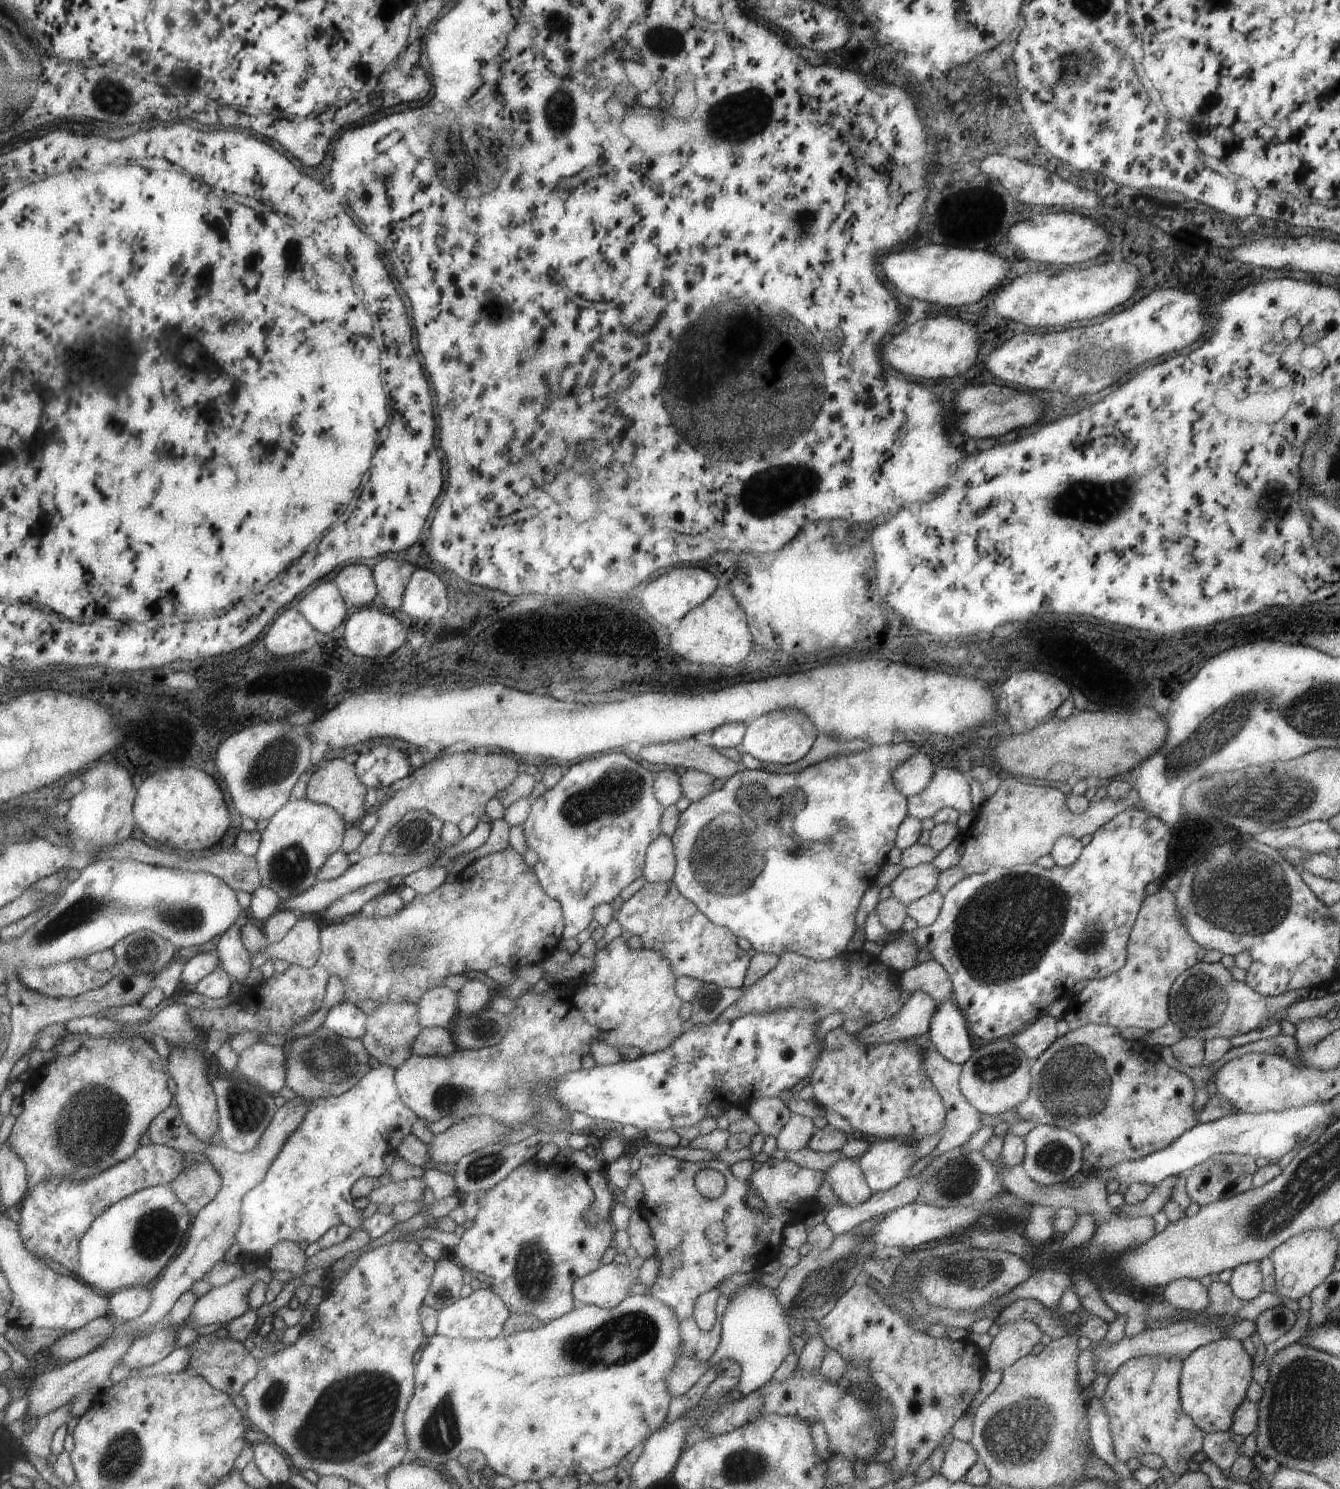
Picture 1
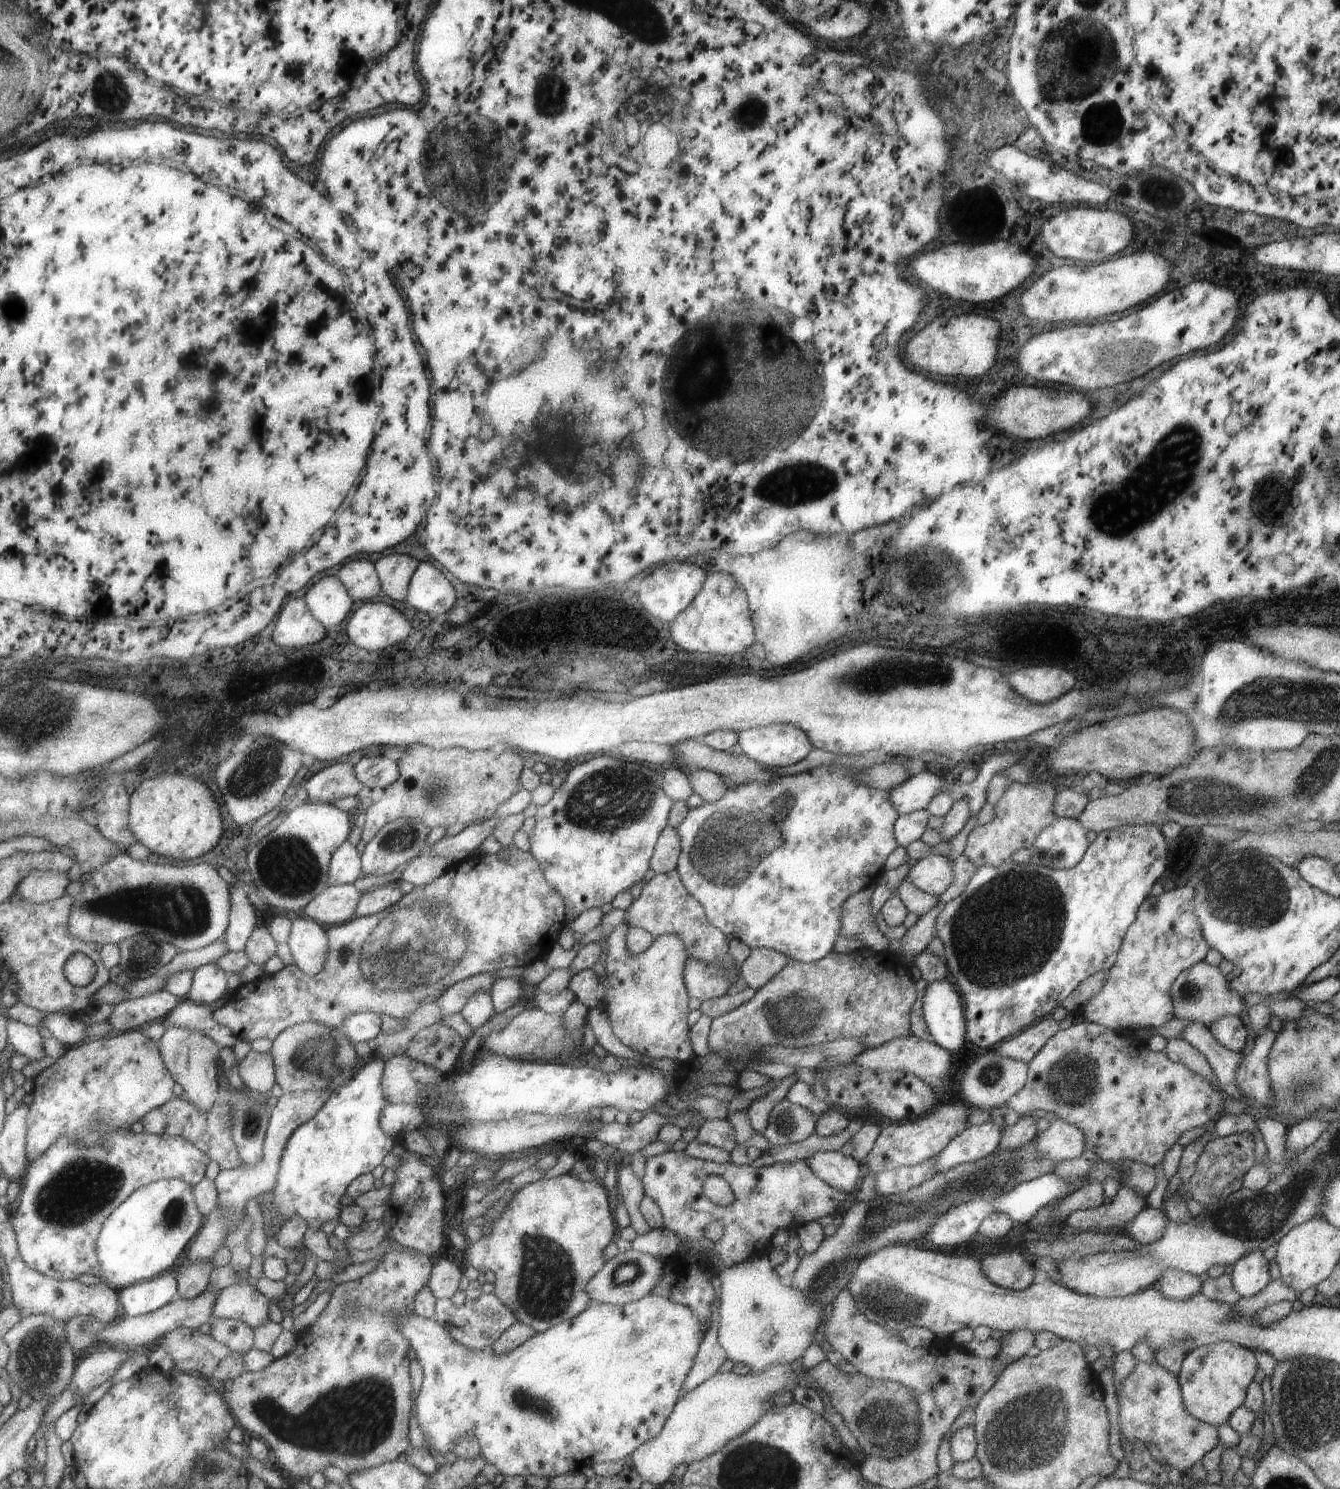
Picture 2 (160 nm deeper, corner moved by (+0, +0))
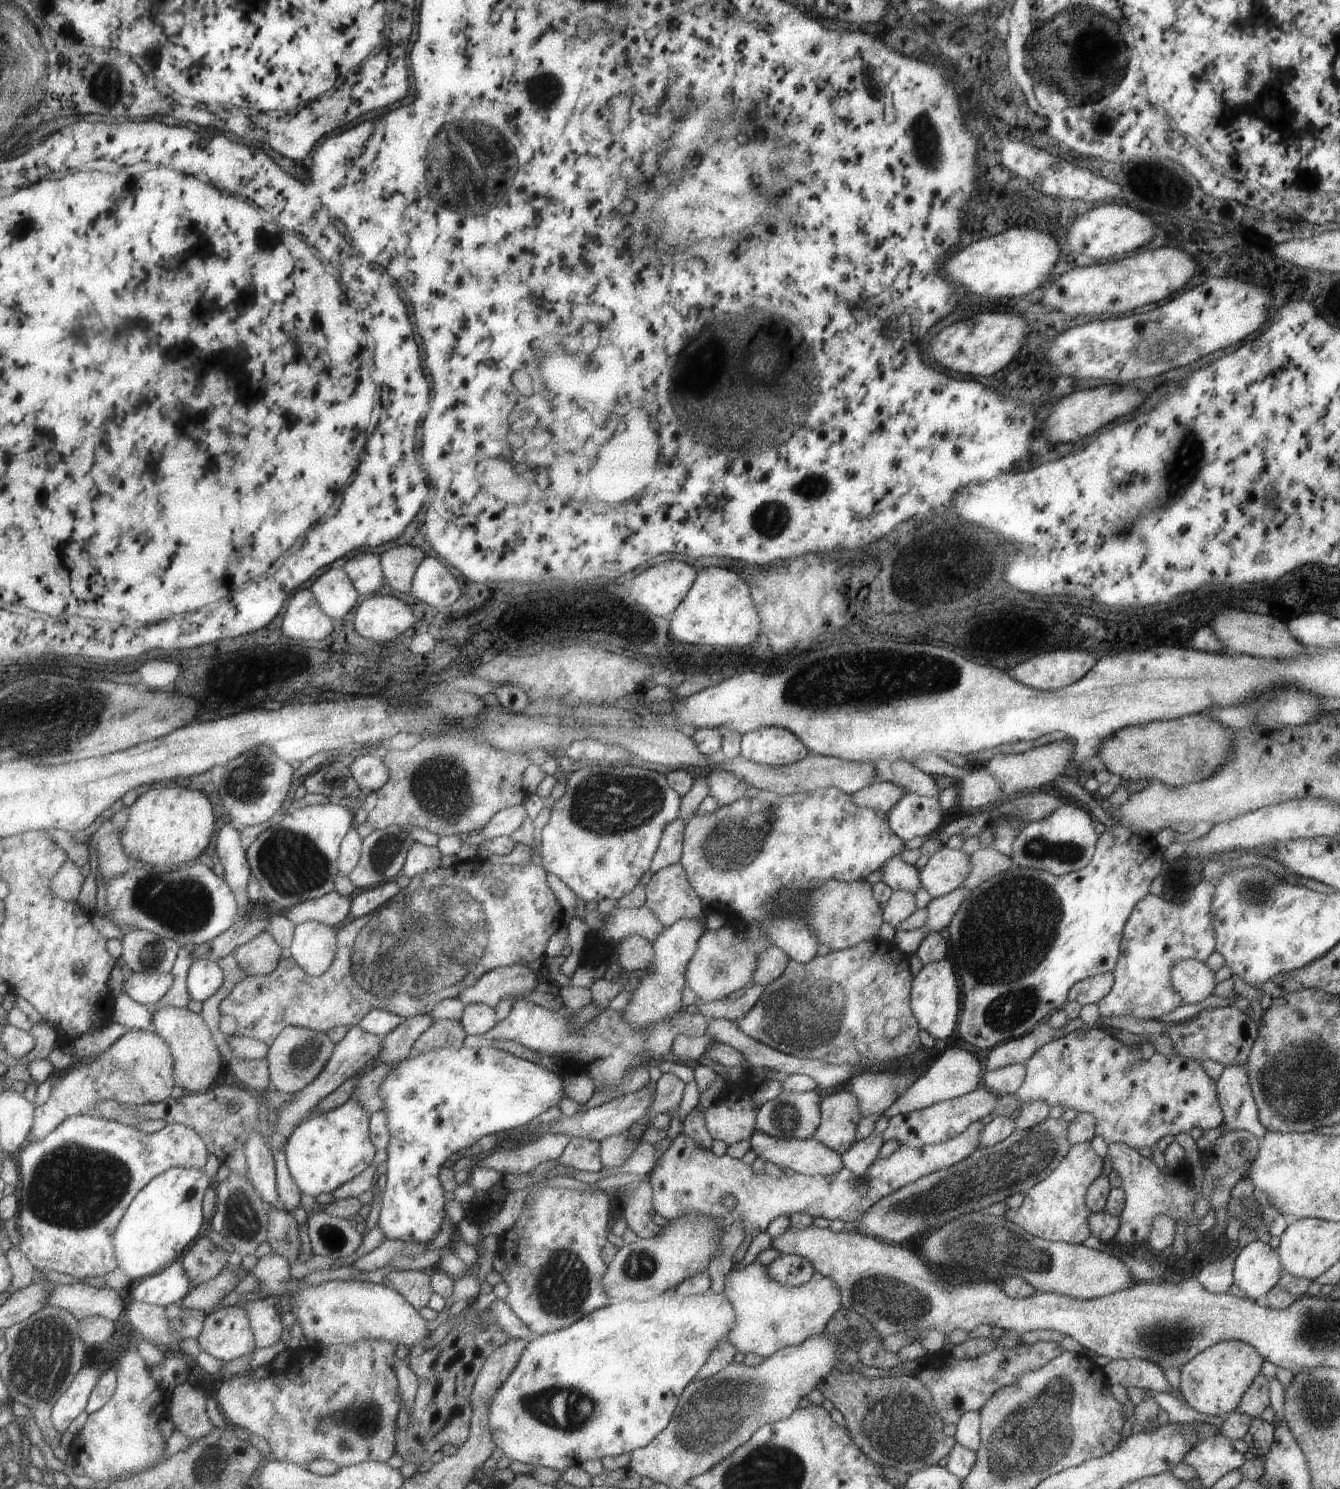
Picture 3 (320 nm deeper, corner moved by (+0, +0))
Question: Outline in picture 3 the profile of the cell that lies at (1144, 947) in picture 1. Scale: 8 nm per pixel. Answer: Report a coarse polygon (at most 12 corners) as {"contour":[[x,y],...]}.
{"contour":[[1213,882],[1187,904],[1151,893],[1131,909],[1108,1016],[1158,1019],[1183,1004],[1175,961],[1215,951]]}

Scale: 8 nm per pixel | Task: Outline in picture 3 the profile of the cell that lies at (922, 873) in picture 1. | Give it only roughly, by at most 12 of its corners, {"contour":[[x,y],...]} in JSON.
{"contour":[[944,846],[918,871],[937,898],[961,887],[968,855]]}

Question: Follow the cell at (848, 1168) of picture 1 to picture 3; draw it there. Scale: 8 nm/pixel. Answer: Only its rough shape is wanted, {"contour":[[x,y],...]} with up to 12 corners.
{"contour":[[755,1128],[756,1157],[802,1175],[825,1176],[841,1157],[813,1138],[775,1138]]}

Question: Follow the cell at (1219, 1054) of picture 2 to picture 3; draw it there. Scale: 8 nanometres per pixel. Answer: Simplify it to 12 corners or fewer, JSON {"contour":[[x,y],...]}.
{"contour":[[1224,1067],[1216,1081],[1221,1135],[1247,1131],[1261,1140],[1245,1068]]}

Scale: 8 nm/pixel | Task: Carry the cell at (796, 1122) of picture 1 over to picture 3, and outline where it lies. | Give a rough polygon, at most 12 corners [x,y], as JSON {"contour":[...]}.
{"contour":[[818,1090],[781,1091],[756,1110],[757,1129],[811,1139]]}

